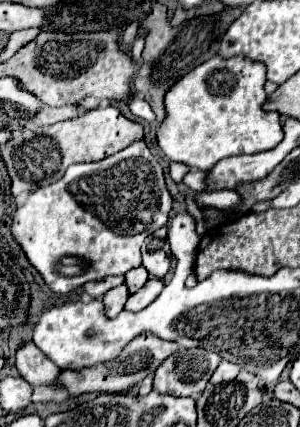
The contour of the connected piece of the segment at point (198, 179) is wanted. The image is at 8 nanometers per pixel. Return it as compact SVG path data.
M190 170L183 178L182 182L195 192L202 192L205 188L206 174L209 171Z

